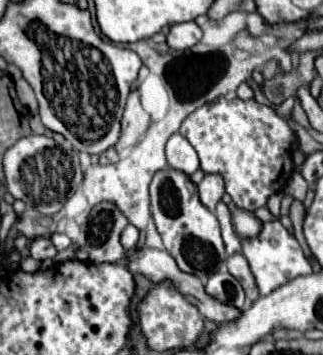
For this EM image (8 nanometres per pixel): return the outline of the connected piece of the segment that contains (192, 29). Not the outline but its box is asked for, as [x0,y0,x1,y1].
[167,22,201,50]

